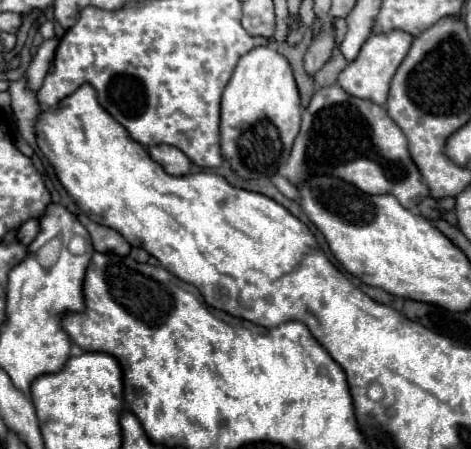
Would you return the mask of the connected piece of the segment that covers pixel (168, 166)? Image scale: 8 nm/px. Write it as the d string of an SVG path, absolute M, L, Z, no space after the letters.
M157 145L149 149L149 155L153 161L157 161L165 173L181 177L187 175L191 169L191 161L185 157L183 151L179 151L177 147L169 147L169 145Z

